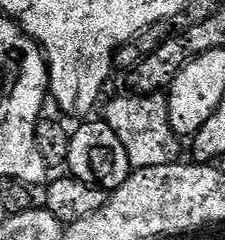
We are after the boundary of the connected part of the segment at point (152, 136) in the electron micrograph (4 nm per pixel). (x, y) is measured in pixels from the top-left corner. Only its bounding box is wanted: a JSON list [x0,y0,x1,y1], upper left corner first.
[101,94,180,169]

